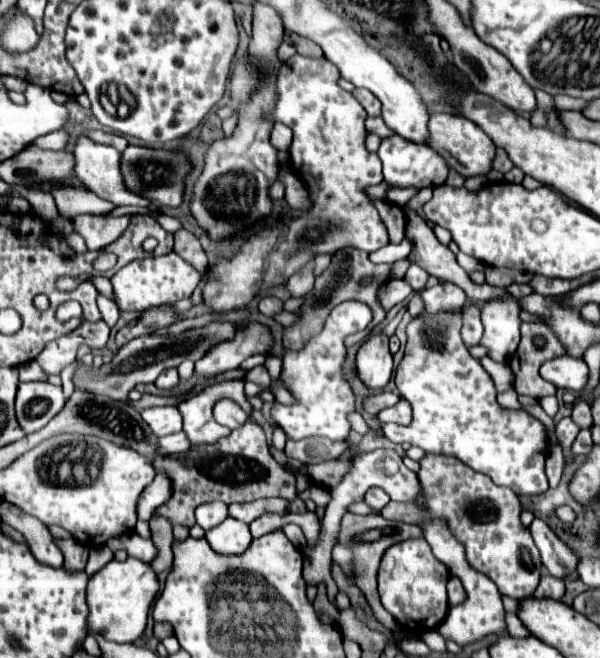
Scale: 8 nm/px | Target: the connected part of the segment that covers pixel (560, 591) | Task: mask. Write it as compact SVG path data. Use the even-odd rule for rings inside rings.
M543 575L539 587L533 593L535 599L553 599L553 601L561 601L563 595L565 595L565 583L551 575Z

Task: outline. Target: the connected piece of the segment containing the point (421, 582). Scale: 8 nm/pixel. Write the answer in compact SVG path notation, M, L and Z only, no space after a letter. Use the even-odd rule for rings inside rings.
M407 539L389 547L381 559L377 573L379 595L383 607L395 617L395 621L411 633L425 633L439 627L449 611L447 605L447 581L449 569L437 561L425 539Z

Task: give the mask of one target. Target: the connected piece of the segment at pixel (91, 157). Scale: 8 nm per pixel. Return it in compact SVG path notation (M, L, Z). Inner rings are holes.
M79 137L77 145L73 149L75 153L75 173L77 179L95 195L99 195L105 201L111 201L113 205L135 205L135 207L149 207L149 199L133 193L127 189L123 175L121 175L121 153L115 151L109 145L99 145L91 141L89 137Z

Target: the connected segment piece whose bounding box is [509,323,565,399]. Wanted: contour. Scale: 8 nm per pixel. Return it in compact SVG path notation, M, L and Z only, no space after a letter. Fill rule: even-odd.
M521 323L521 343L515 355L509 359L509 365L515 373L515 391L533 399L555 395L557 387L541 379L539 367L543 361L557 355L565 355L565 351L563 345L557 343L555 335L551 335L549 327L543 327L543 323ZM537 337L545 341L541 347L535 343Z

